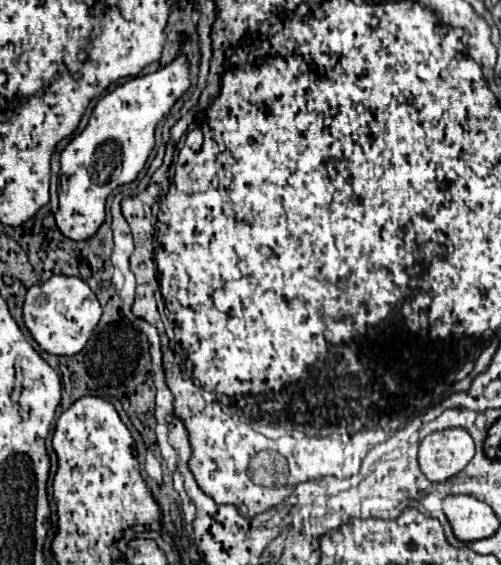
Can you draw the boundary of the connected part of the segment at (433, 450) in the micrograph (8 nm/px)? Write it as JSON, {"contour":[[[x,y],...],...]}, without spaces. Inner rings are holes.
{"contour":[[[464,428],[432,432],[420,442],[420,470],[432,482],[456,476],[474,456],[474,440]]]}

